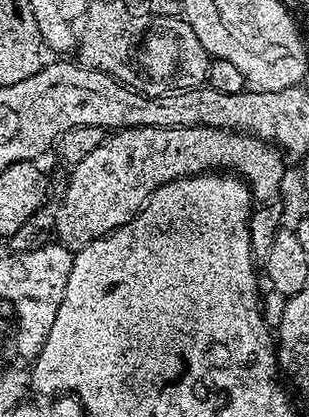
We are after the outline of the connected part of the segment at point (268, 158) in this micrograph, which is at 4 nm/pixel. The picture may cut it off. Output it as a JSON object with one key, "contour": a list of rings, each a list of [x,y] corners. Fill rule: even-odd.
{"contour":[[[124,127],[108,134],[85,161],[70,168],[63,200],[57,203],[54,238],[68,249],[78,249],[116,231],[138,215],[147,198],[161,185],[169,185],[174,179],[189,179],[193,175],[230,173],[243,180],[251,195],[259,201],[274,200],[283,183],[285,159],[274,146],[254,135],[222,131],[216,127]]]}

